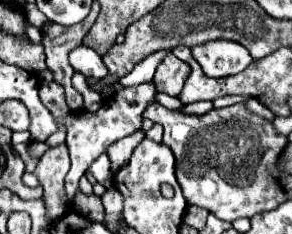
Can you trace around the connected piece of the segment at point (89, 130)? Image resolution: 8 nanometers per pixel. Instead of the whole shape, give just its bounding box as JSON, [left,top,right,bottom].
[65,83,157,199]

